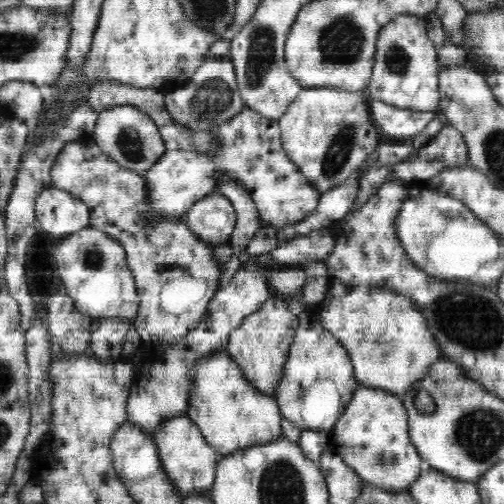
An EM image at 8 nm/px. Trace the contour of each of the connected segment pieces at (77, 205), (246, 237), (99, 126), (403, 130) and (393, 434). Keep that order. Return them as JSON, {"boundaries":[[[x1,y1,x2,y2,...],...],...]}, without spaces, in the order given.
{"boundaries":[[[52,186,38,195,35,215,40,230,64,236,88,227,91,209,79,197]],[[222,178,220,186,215,192,228,197,228,200,231,200,235,207,237,218,235,230,232,231,228,243,235,253,240,253,248,246,256,231,264,226,264,223,261,221,252,197,244,190,240,182,235,182,231,178]],[[116,105,99,113,94,130,91,132,94,142,120,166,136,171,140,176,154,166,166,152,166,143,160,135,158,125,150,116,135,105]],[[370,102,370,116,374,122,388,132,390,136,416,136,422,132,428,122,436,116,437,112,424,112,414,108,400,108,387,102]],[[358,387,331,430,330,448,351,465,366,484,389,491,404,491,426,468,418,448,411,443,407,409,402,398,384,389]]]}

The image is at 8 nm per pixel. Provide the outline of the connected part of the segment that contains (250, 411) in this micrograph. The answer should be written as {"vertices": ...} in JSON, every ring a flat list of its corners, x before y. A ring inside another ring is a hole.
{"vertices":[[227,351,212,355,199,365,186,415,196,423,205,440,220,456,266,444,282,436,280,420,283,416,277,402,246,380,240,366]]}

